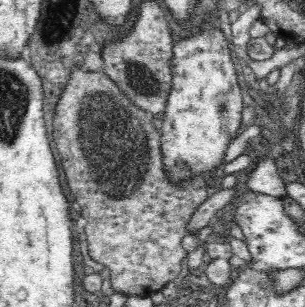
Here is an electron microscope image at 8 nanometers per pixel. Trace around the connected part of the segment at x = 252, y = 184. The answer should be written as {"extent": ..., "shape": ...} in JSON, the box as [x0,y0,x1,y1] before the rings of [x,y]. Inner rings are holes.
{"extent":[247,154,286,197],"shape":[[[265,154],[256,164],[249,167],[251,174],[247,176],[247,188],[252,191],[276,197],[286,195],[285,182],[281,179],[275,159]]]}

